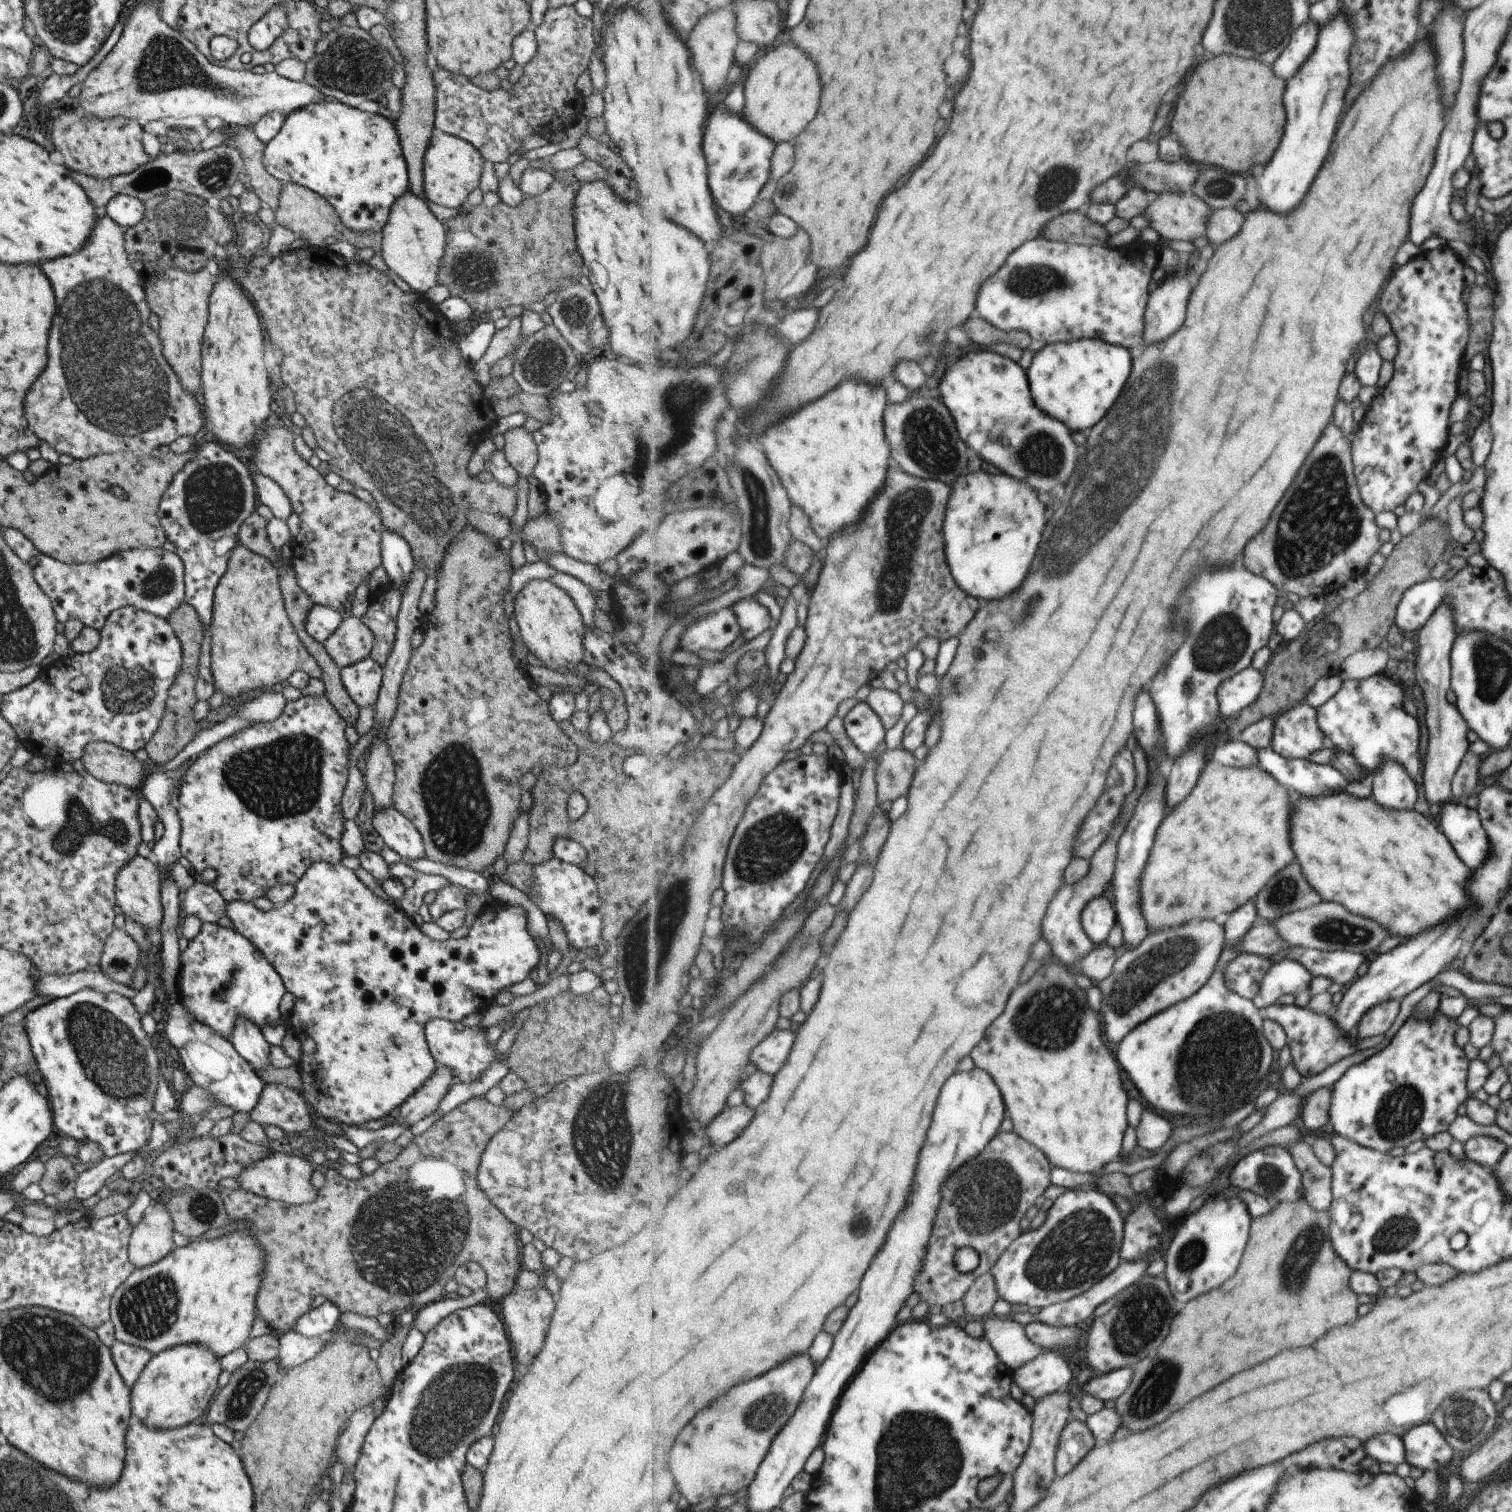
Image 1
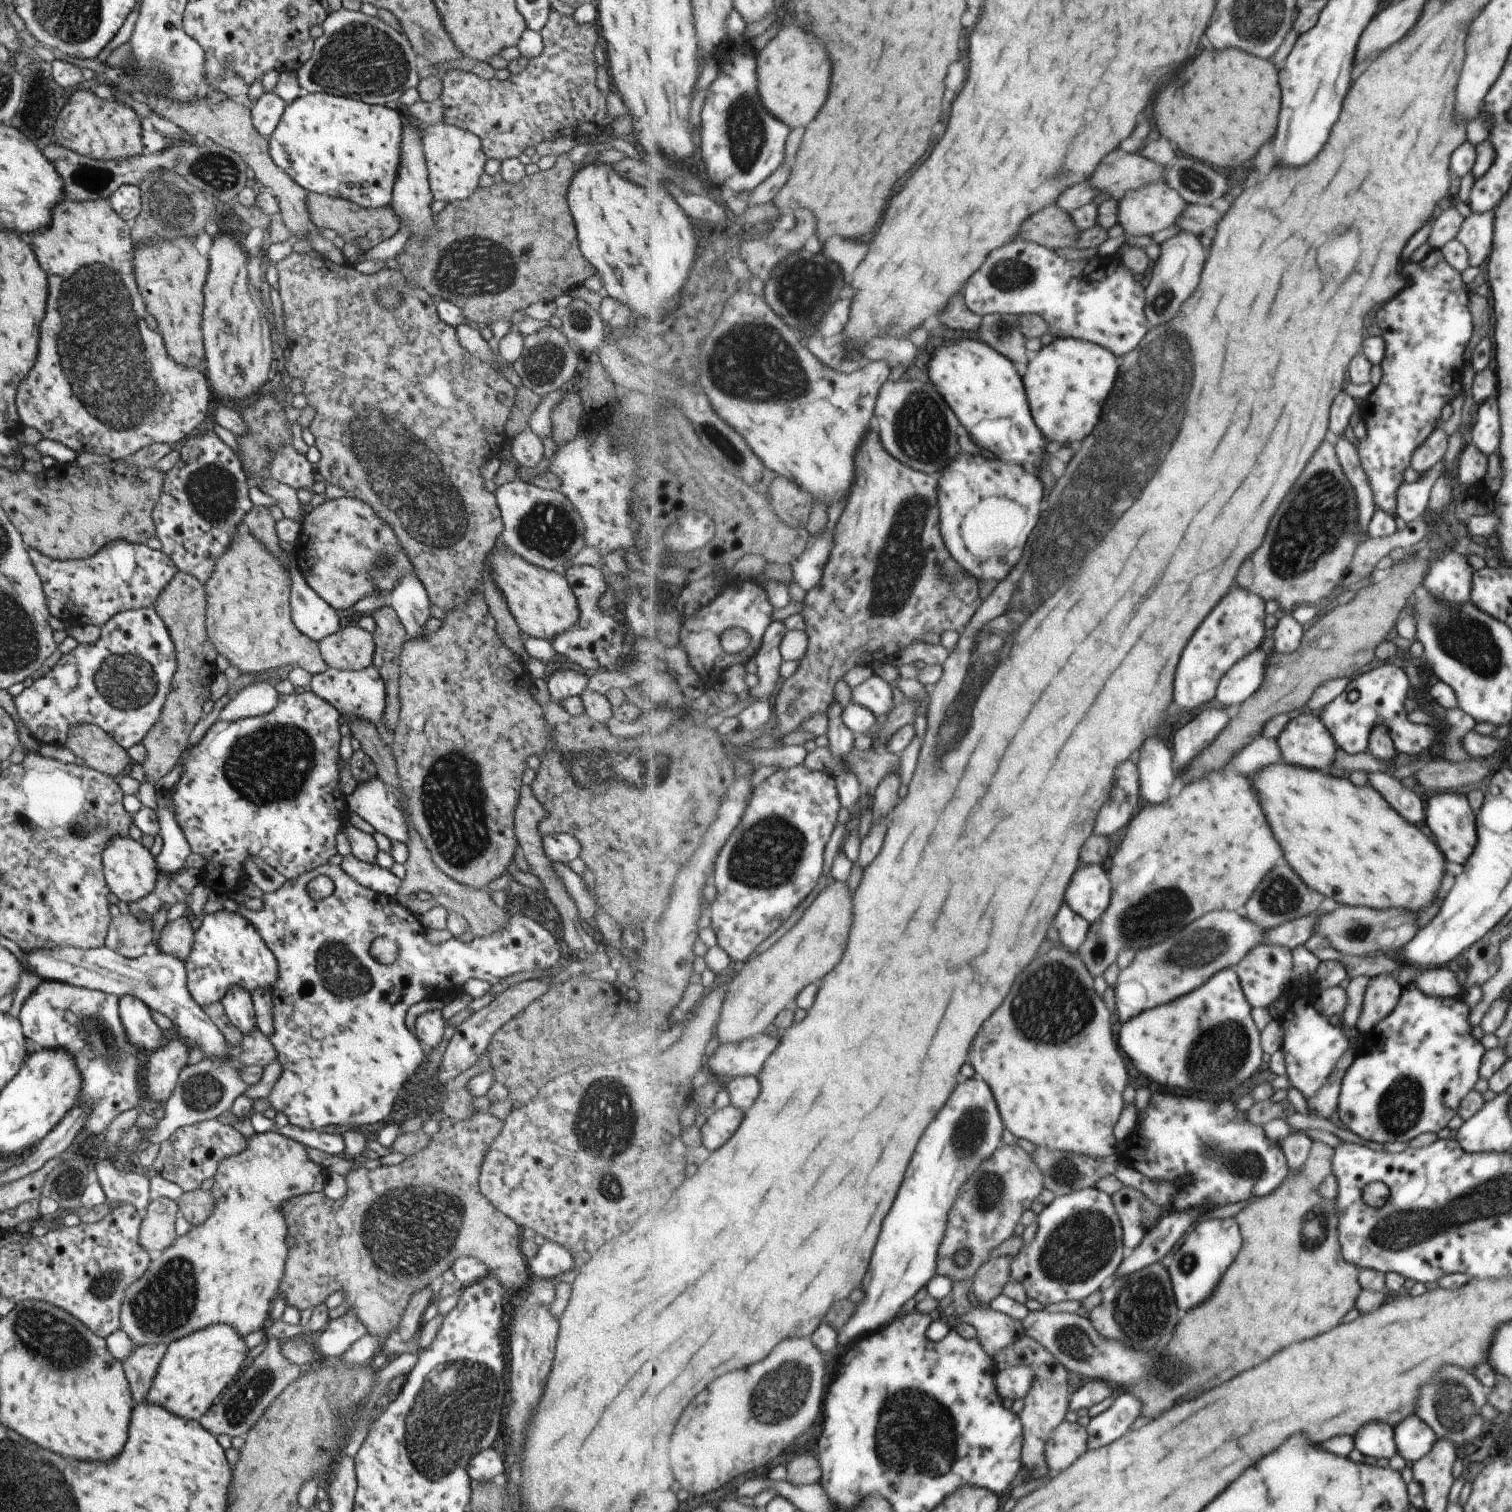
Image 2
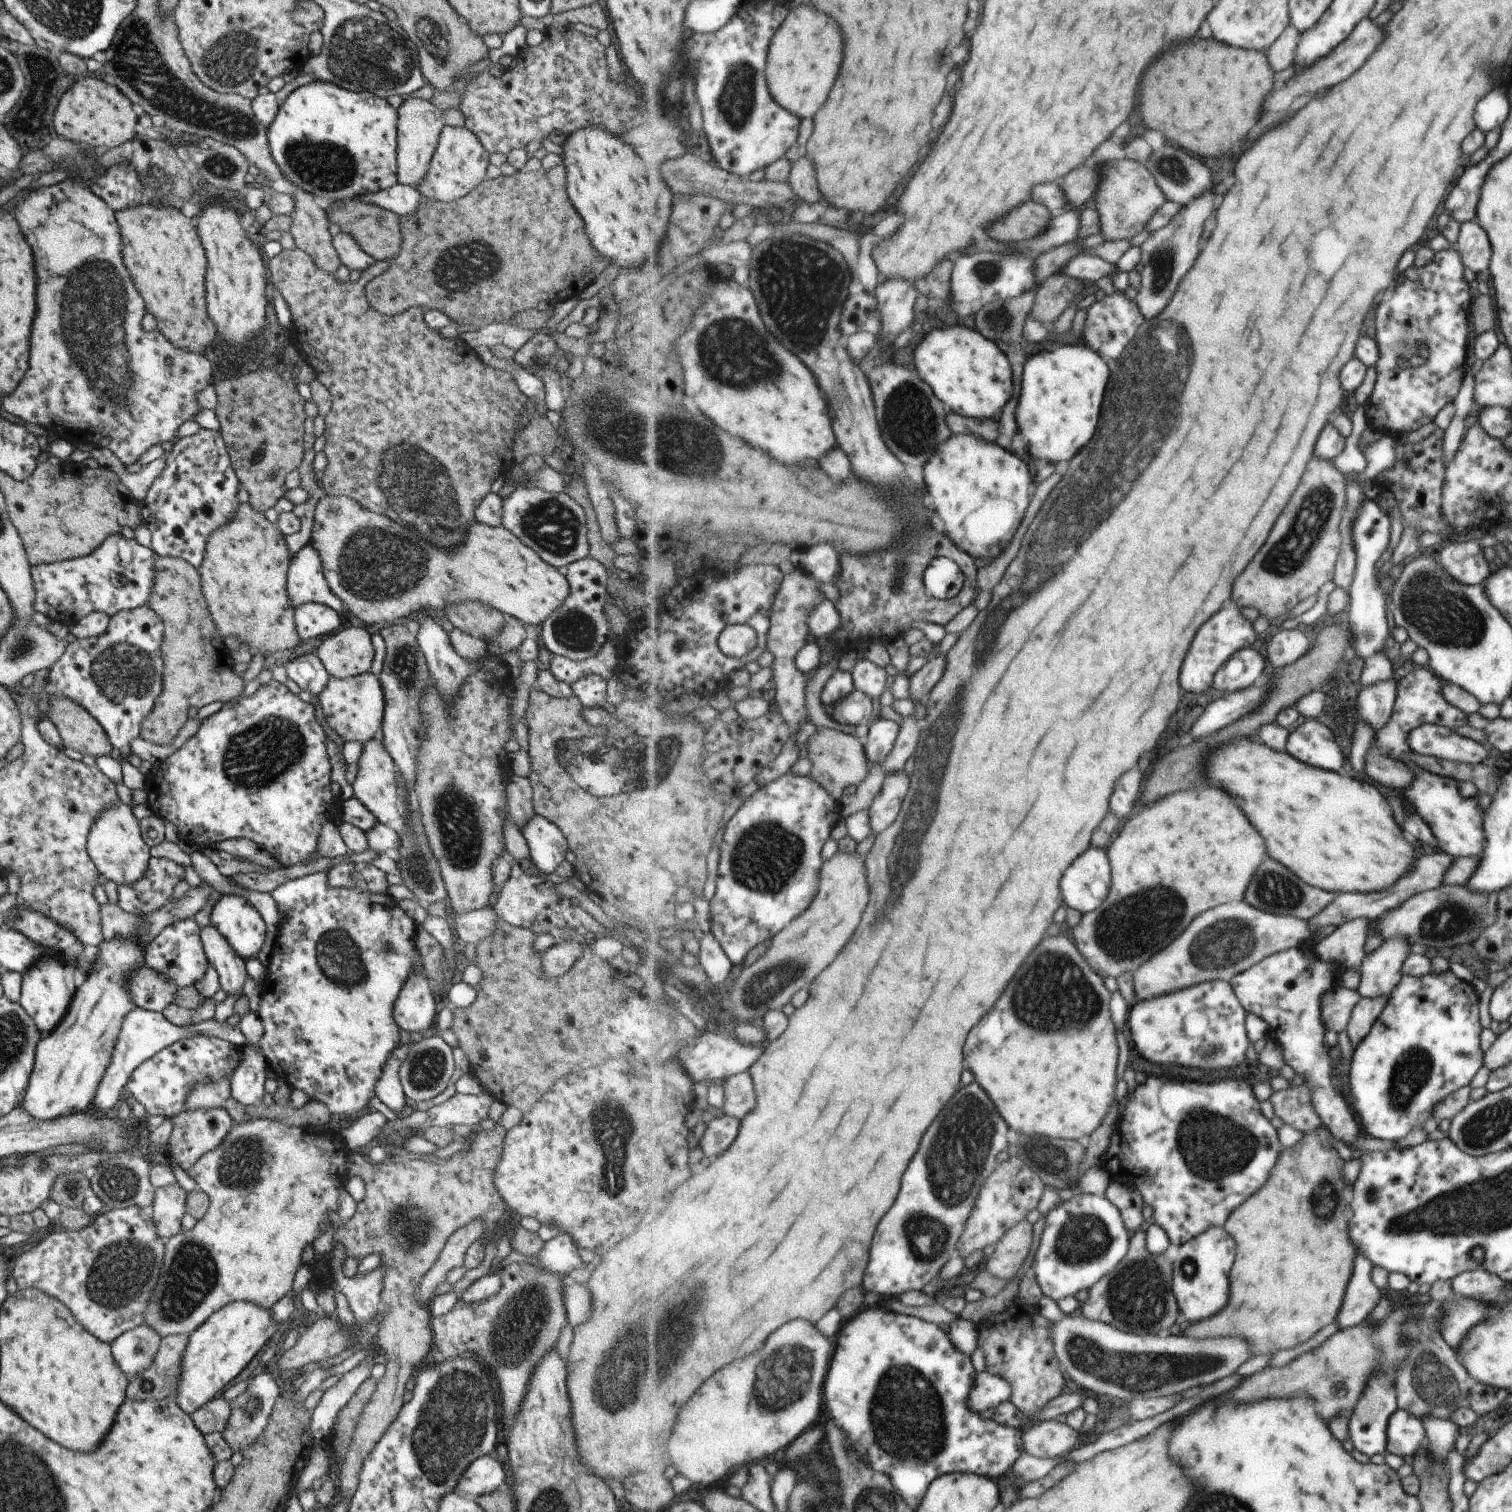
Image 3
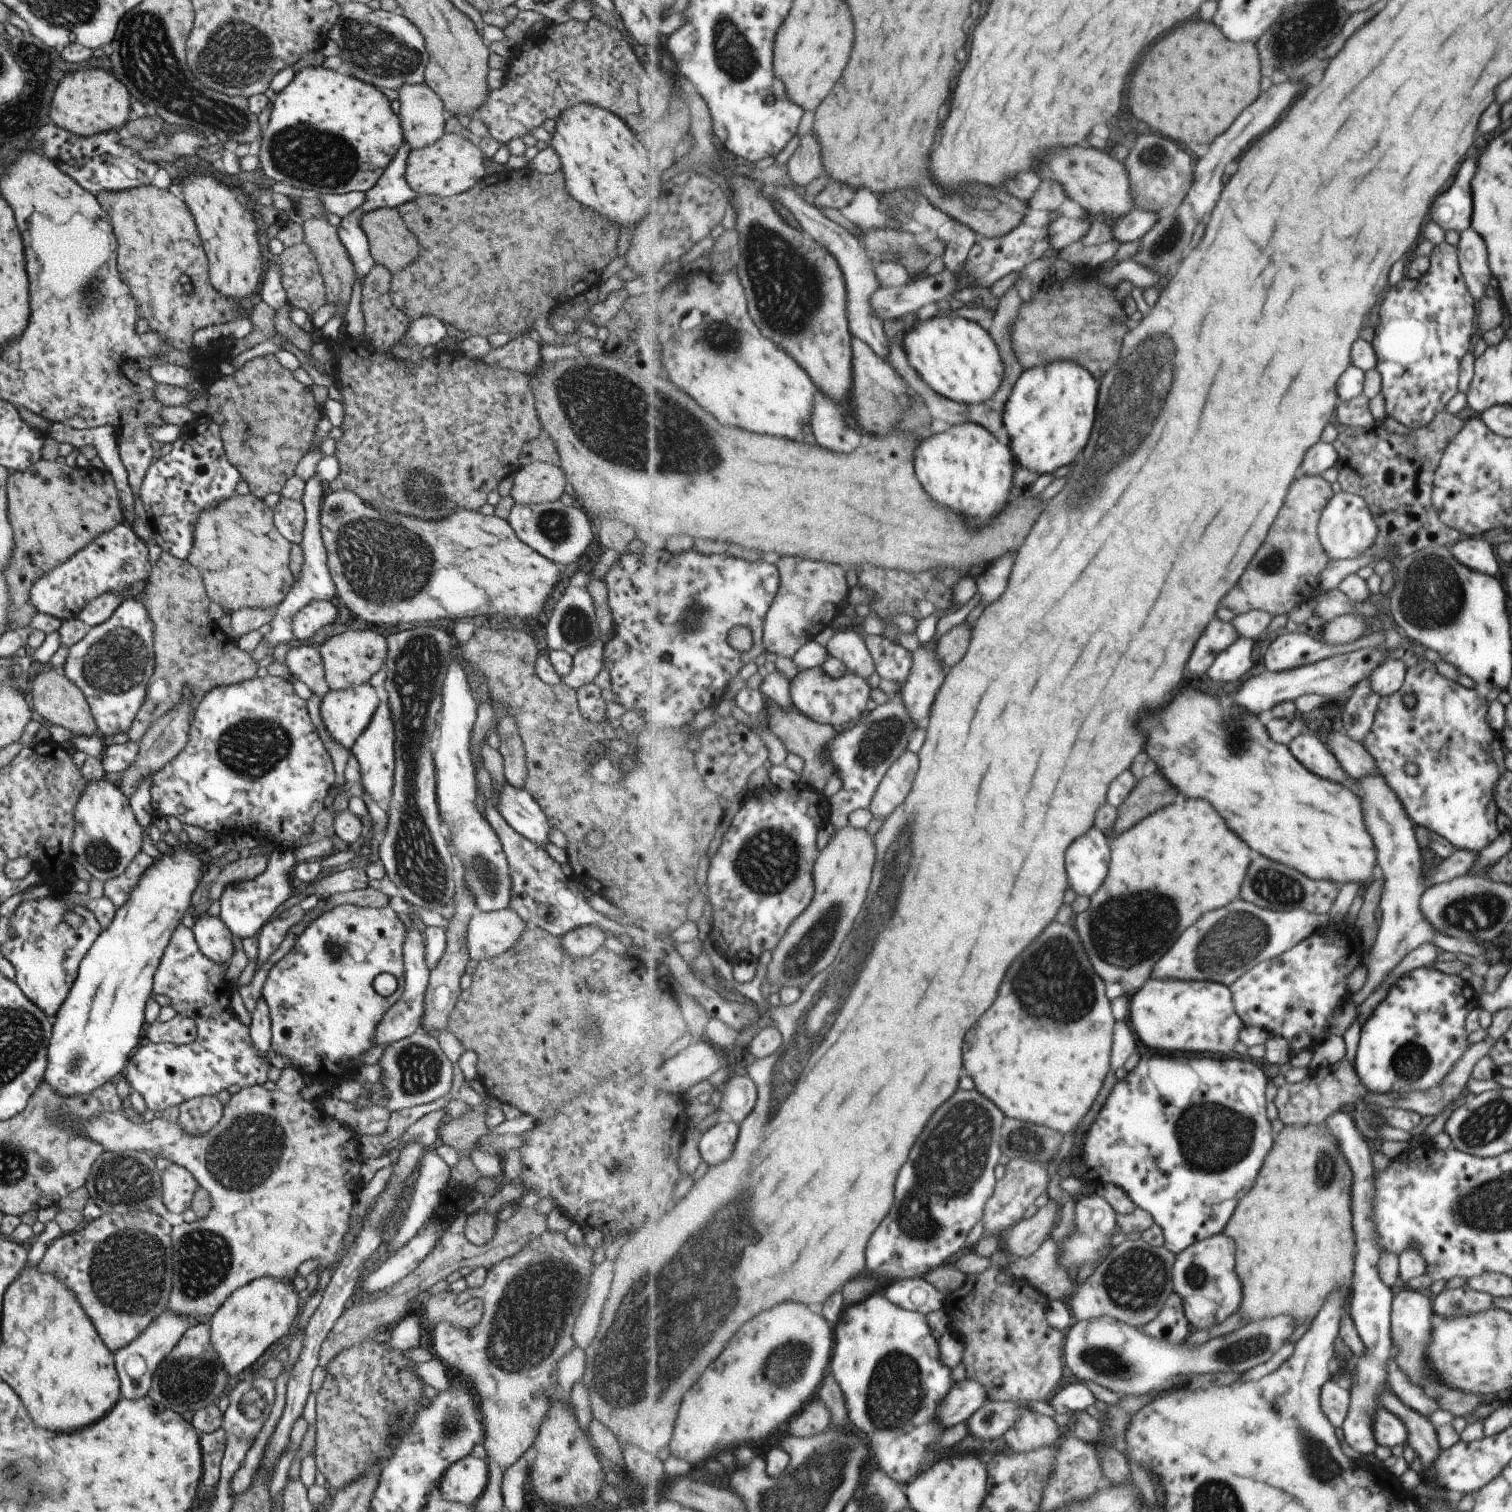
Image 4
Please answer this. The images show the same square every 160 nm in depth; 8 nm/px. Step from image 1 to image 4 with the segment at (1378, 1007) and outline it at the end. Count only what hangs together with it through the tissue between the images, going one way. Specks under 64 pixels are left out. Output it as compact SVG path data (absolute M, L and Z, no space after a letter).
M1378 771L1359 777L1355 782L1359 794L1363 794L1363 806L1367 806L1367 826L1371 826L1371 834L1375 834L1375 846L1379 846L1378 877L1383 880L1378 906L1381 917L1378 923L1378 932L1371 952L1365 954L1364 965L1367 976L1364 985L1359 991L1350 995L1351 1005L1355 1008L1369 996L1379 984L1385 974L1407 954L1421 943L1431 943L1437 950L1462 952L1467 956L1481 959L1485 954L1485 946L1471 940L1458 939L1435 930L1419 908L1420 896L1426 889L1424 883L1425 870L1421 868L1419 848L1414 839L1412 820L1406 815L1399 799L1394 795L1391 787L1386 783Z

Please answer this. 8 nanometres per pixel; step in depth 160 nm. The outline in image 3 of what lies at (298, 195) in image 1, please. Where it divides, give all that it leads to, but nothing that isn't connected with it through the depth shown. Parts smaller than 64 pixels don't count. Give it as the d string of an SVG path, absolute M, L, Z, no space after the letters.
M357 199L333 201L324 210L329 222L336 224L340 232L350 234L359 248L371 255L375 261L389 262L399 254L401 224L398 221L399 216L394 212L369 203L362 203Z

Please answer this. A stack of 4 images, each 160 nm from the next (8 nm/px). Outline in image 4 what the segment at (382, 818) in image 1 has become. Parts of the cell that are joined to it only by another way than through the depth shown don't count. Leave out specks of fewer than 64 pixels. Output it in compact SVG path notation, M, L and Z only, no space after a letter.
M379 701L371 715L366 729L355 739L349 749L360 768L360 782L363 790L380 806L384 807L392 790L394 771L393 721L387 701Z

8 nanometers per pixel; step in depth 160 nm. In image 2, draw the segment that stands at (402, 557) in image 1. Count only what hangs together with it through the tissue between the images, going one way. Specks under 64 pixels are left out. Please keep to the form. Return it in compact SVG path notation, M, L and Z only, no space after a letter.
M414 574L404 575L387 596L387 606L399 617L408 639L421 639L423 626L429 618L429 599Z

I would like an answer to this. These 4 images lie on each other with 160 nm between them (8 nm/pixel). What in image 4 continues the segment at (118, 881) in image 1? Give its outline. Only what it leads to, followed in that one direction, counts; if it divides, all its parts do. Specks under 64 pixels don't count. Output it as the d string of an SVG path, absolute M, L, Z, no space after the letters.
M101 778L87 781L74 804L74 834L70 840L73 860L99 882L122 874L140 851L142 828L135 821L128 798L113 782Z

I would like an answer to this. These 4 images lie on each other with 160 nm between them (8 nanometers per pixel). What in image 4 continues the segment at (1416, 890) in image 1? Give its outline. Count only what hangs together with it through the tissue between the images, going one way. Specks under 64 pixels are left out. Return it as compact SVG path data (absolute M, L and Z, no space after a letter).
M1187 688L1183 690L1181 694L1177 694L1173 698L1173 702L1169 702L1163 710L1157 710L1155 714L1149 714L1147 718L1143 718L1143 722L1139 722L1139 728L1147 734L1147 754L1149 758L1159 766L1159 770L1163 772L1163 776L1185 796L1189 798L1207 798L1217 810L1219 814L1223 814L1223 818L1227 818L1227 822L1231 822L1231 828L1241 836L1241 838L1247 838L1247 842L1251 842L1251 848L1257 850L1259 854L1267 856L1267 858L1273 858L1277 862L1283 862L1291 868L1297 868L1299 872L1307 874L1311 880L1319 880L1319 878L1325 878L1325 880L1335 880L1335 882L1363 882L1371 876L1371 870L1375 866L1375 852L1371 848L1371 836L1367 834L1367 830L1363 828L1363 820L1361 820L1361 806L1359 806L1359 800L1357 796L1345 788L1345 786L1339 786L1339 784L1333 784L1329 780L1321 780L1319 776L1313 776L1298 758L1291 752L1290 747L1287 745L1278 743L1271 735L1270 731L1265 724L1259 722L1259 718L1254 712L1247 710L1245 707L1238 705L1237 703L1231 703L1227 708L1221 704L1221 698L1213 696L1213 694L1207 694L1207 692L1201 692L1201 690L1195 690L1195 688Z

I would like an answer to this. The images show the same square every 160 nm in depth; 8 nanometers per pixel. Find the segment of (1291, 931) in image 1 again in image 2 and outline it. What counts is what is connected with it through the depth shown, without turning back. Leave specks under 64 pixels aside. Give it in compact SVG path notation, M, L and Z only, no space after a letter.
M1331 905L1331 912L1325 912L1318 917L1314 934L1325 935L1330 941L1331 947L1342 954L1364 956L1369 952L1383 952L1391 955L1394 950L1402 949L1419 930L1417 912Z

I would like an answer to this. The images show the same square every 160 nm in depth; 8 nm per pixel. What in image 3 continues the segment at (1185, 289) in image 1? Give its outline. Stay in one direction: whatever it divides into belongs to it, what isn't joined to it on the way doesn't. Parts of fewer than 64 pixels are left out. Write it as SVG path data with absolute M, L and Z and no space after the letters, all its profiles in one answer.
M1207 189L1194 198L1161 229L1149 234L1148 239L1140 245L1142 271L1141 288L1134 301L1142 310L1147 321L1157 318L1173 298L1183 276L1193 268L1201 252L1201 236L1205 232L1205 222L1215 212L1215 191Z

